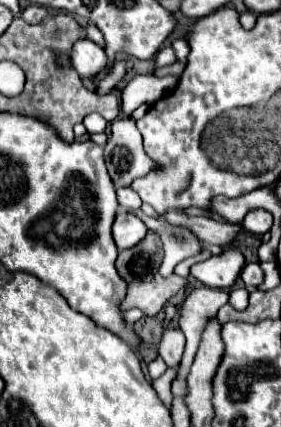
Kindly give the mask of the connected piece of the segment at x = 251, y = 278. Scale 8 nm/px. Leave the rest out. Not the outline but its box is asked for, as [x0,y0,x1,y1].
[240,262,264,286]

